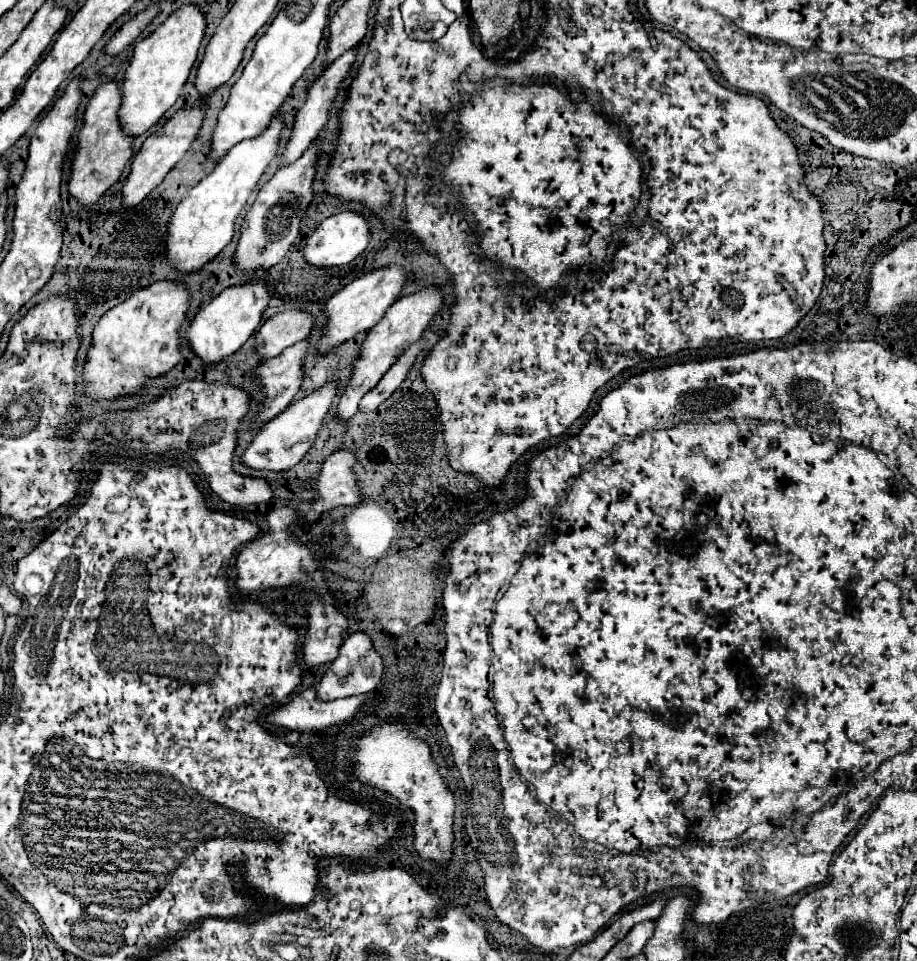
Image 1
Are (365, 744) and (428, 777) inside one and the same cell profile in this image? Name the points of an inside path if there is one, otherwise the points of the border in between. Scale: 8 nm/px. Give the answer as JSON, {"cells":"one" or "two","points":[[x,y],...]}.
{"cells":"one","points":[[428,774]]}

